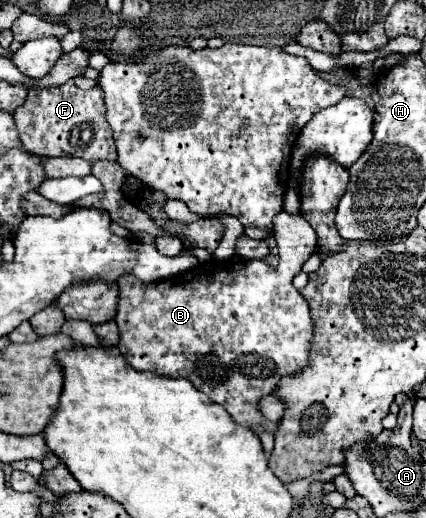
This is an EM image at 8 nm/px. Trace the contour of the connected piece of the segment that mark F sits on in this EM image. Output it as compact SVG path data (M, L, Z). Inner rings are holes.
M74 80L58 88L32 88L26 102L16 110L16 128L22 146L40 156L76 156L90 162L116 160L112 128L104 116L102 90L80 90Z

